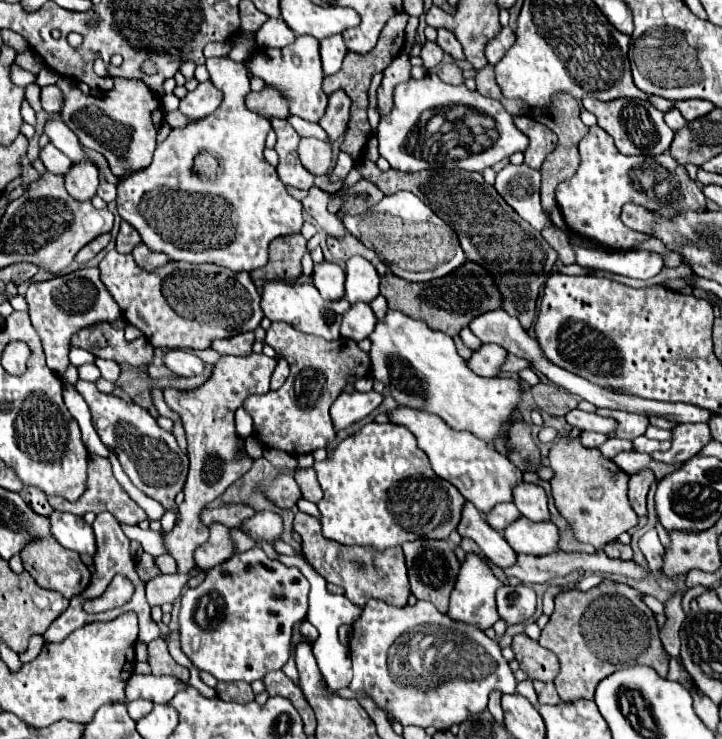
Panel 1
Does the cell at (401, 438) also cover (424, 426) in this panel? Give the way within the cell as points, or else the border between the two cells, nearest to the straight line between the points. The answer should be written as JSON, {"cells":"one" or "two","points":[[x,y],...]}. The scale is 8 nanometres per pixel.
{"cells":"two","points":[[389,422],[403,425],[414,434],[418,447],[426,453],[434,473],[442,479]]}

